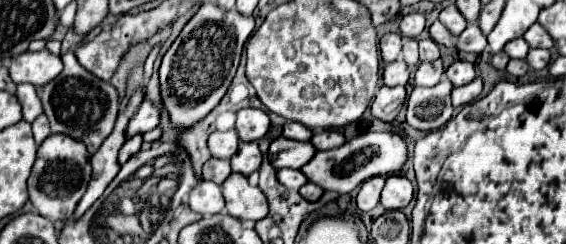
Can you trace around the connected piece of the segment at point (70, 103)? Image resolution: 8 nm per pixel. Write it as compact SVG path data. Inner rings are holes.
M74 51L64 53L62 61L64 61L62 73L56 79L52 79L50 83L38 87L38 97L42 101L44 113L48 115L50 129L54 133L66 133L66 135L82 141L88 147L90 155L94 155L98 151L98 147L102 145L102 141L114 129L118 109L120 109L118 93L110 83L86 73L86 69L78 63Z

